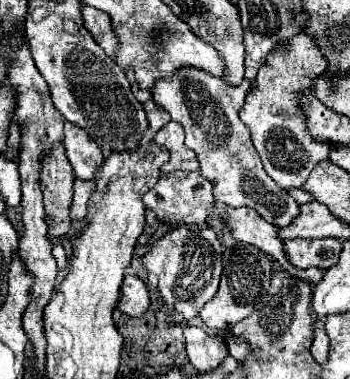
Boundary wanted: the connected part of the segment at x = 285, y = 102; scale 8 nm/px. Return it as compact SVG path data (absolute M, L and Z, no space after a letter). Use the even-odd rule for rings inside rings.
M299 33L291 39L280 41L278 47L271 51L271 57L267 57L265 65L259 69L253 83L255 87L247 91L245 103L239 111L241 121L251 131L251 141L263 161L267 175L271 175L271 179L283 189L303 187L311 171L321 161L329 159L331 147L327 147L327 143L315 143L315 139L311 139L303 123L303 115L295 103L295 91L309 87L313 83L313 77L325 71L325 65L327 59L319 55L319 49L311 43L311 39L307 39L307 35Z

